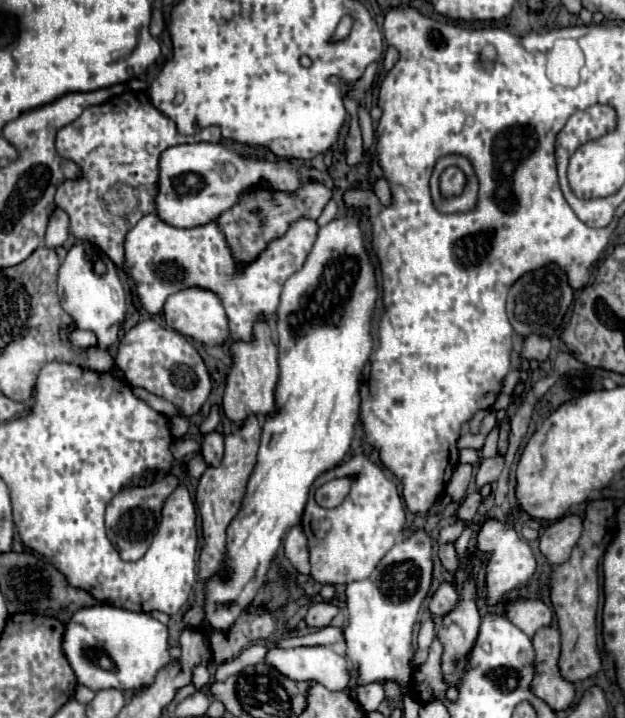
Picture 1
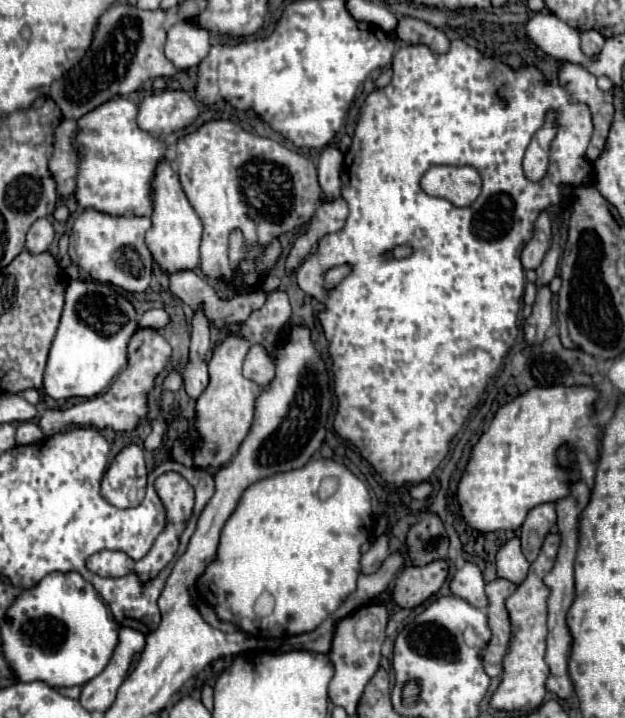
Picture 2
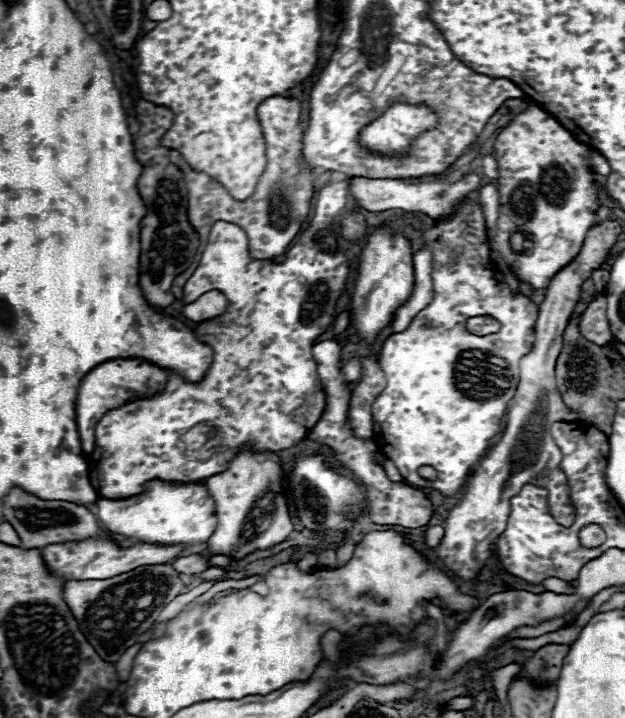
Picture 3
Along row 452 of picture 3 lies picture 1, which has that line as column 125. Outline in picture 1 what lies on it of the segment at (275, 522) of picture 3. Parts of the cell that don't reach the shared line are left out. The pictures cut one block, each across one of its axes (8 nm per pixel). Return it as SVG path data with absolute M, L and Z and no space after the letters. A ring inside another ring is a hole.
M146 214L126 234L122 270L134 282L136 296L150 314L162 312L168 294L174 294L176 290L188 286L204 286L216 292L226 308L230 336L248 340L252 336L252 326L258 318L258 312L264 312L266 318L276 314L282 286L304 264L308 252L312 250L312 242L316 240L316 232L318 224L314 220L302 218L294 222L282 238L274 240L252 264L240 268L230 256L224 234L220 234L214 222L194 228L174 228L162 222L156 214Z

